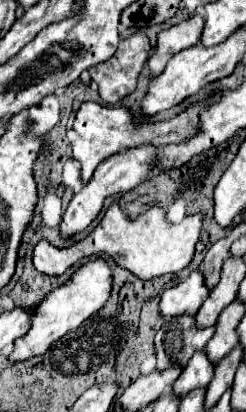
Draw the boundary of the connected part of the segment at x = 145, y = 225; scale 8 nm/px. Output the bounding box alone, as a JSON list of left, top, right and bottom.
[33,204,203,280]

